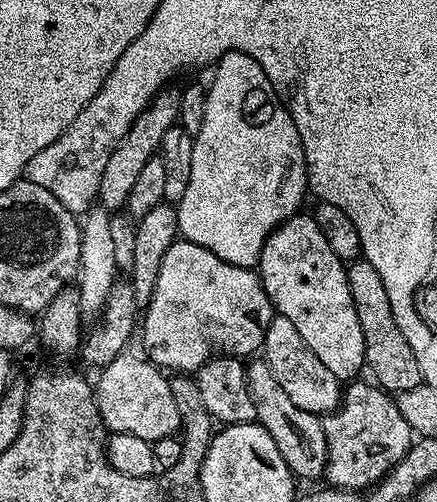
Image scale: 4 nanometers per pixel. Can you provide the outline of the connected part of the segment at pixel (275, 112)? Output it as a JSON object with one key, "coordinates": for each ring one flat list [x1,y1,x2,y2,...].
{"coordinates":[[232,50,228,54,222,55,220,61,215,63,214,71,216,75,212,78,212,83,207,83,208,99,206,100,206,116,202,116,202,128,196,133,192,140,192,155,190,156,190,184,186,184,186,192,182,192,182,200,176,206,178,216,179,237,186,242,193,242,201,245,202,248,209,249,210,252,218,256,226,264,234,266,255,267,260,260,260,253,266,244,266,240,276,231,278,226,292,217,301,209,304,202,304,194,309,193,308,169,304,163,304,149,302,140,298,136,298,128,290,116,290,112,281,102,279,96,274,92,266,72,250,56,242,52]]}

